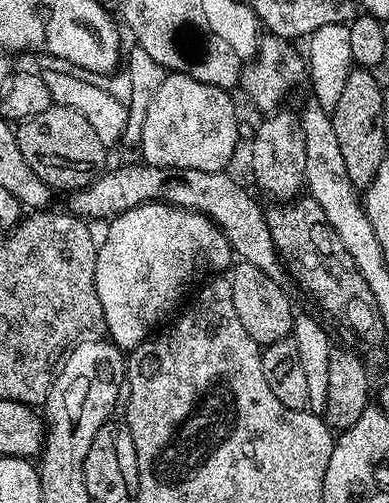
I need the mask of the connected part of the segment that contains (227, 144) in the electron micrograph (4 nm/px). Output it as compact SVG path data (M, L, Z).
M187 70L168 71L145 111L144 130L138 145L143 150L142 159L148 164L156 164L159 168L224 171L239 144L239 116L235 113L231 95L228 89L198 81Z

